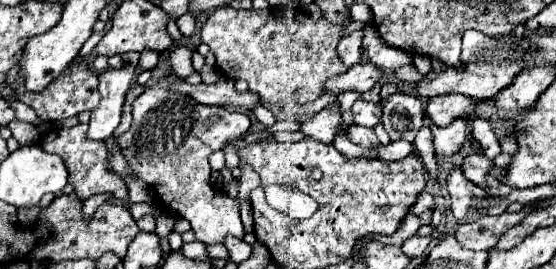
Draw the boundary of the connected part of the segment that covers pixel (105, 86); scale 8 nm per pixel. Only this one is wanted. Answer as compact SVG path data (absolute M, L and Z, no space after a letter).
M129 53L127 57L131 57L131 59L127 59L123 67L105 69L99 75L101 101L91 111L91 121L89 121L89 129L87 129L89 139L103 141L103 139L111 137L115 127L121 121L121 109L125 103L125 93L129 91L129 83L135 75L139 53Z

